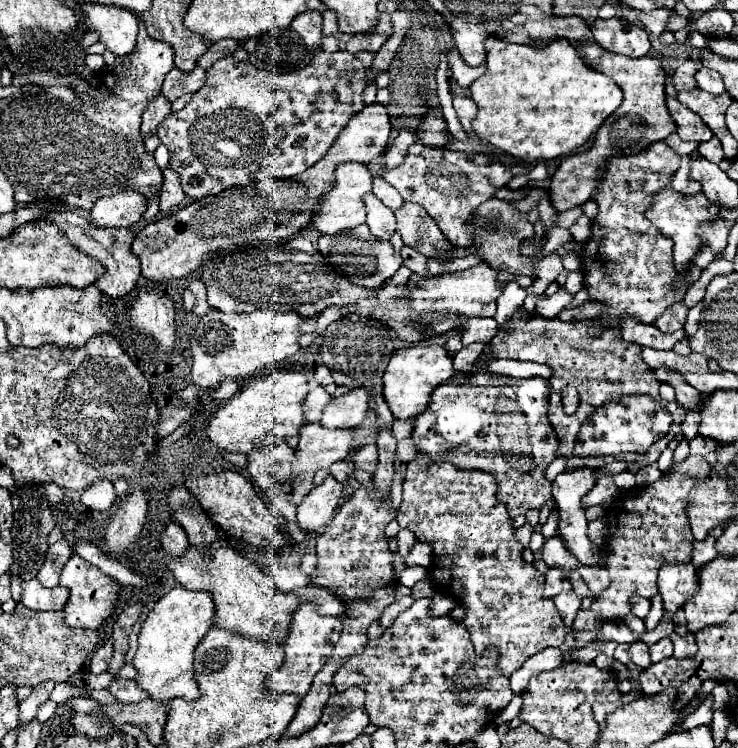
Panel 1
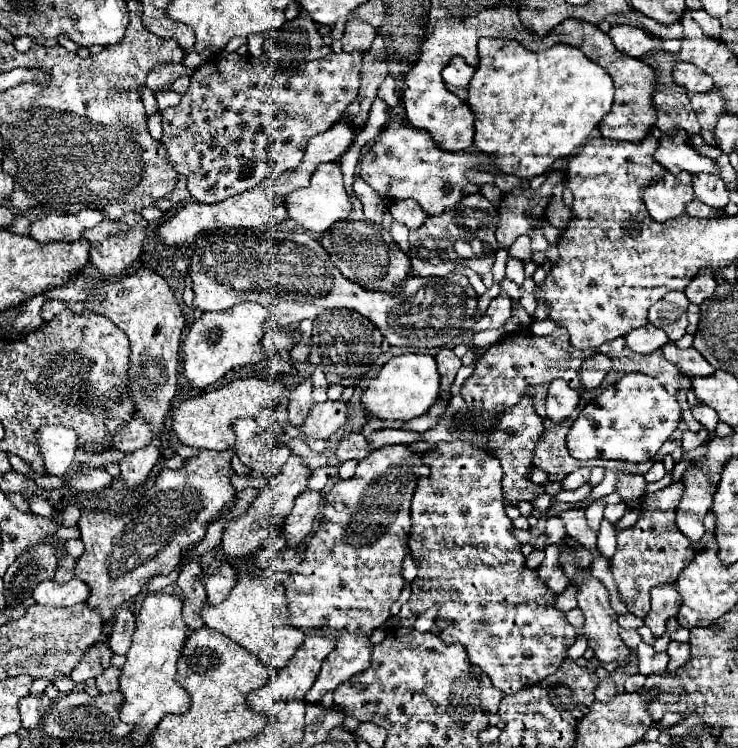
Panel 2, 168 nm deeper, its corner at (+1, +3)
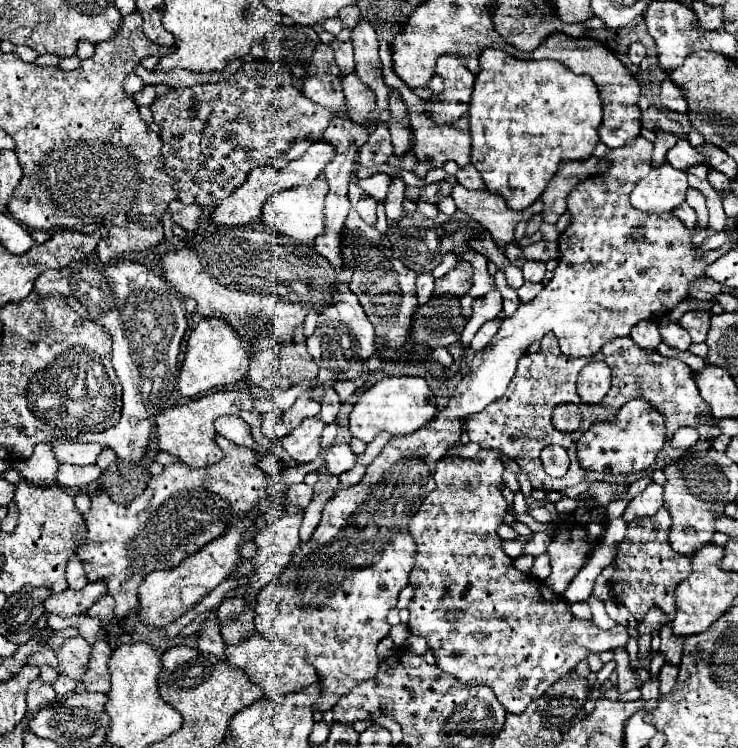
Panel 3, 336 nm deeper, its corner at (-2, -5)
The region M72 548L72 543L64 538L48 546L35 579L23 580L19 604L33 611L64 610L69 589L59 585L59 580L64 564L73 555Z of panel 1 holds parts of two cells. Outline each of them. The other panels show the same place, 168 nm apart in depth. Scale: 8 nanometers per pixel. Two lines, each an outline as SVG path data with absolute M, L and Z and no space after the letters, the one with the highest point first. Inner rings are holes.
M64 538L57 543L53 543L53 545L49 545L43 565L36 572L36 581L40 582L43 587L57 587L64 564L73 555L72 548L72 543L67 542Z
M35 579L23 580L22 596L19 604L33 611L61 611L67 603L69 589L58 584L57 587L43 587Z

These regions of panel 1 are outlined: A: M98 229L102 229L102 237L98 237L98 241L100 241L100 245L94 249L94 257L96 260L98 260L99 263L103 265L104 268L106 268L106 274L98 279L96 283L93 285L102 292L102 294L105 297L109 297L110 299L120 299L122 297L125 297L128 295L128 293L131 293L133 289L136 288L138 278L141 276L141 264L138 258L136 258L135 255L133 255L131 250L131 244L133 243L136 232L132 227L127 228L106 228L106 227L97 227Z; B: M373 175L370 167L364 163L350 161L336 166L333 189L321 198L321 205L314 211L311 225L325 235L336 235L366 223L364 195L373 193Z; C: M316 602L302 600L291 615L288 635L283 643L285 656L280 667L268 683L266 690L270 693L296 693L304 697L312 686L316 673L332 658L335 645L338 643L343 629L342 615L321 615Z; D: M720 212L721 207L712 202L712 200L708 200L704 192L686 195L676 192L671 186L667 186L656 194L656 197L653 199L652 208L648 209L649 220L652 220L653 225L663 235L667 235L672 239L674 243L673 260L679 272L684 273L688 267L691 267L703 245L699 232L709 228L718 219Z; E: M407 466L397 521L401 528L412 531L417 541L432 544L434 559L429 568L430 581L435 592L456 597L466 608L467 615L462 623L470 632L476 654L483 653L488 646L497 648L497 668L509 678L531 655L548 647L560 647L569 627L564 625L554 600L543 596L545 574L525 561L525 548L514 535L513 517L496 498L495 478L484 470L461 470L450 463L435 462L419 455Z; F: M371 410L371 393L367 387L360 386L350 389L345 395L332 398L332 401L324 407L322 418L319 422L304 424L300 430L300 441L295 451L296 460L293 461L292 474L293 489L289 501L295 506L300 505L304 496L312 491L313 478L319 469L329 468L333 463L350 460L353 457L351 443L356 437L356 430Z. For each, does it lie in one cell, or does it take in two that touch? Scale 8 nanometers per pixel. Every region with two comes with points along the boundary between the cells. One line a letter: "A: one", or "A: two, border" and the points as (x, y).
A: one
B: one
C: one
D: one
E: one
F: two, border (319, 423), (331, 428), (356, 428)

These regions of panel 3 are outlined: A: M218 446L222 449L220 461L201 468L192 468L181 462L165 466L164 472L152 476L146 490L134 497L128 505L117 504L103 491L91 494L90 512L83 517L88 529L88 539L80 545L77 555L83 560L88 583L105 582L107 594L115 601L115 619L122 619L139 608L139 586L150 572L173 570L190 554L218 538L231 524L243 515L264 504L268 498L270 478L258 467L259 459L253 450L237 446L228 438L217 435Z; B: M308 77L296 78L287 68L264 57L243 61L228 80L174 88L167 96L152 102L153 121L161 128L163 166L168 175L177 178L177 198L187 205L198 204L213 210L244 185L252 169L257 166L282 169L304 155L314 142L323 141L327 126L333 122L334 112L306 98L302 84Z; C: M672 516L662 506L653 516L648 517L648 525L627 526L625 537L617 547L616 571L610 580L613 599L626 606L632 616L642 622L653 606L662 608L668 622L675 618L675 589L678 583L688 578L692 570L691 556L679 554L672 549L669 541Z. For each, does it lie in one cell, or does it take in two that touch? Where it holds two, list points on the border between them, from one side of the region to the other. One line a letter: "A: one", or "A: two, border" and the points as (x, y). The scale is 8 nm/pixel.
A: one
B: one
C: one

